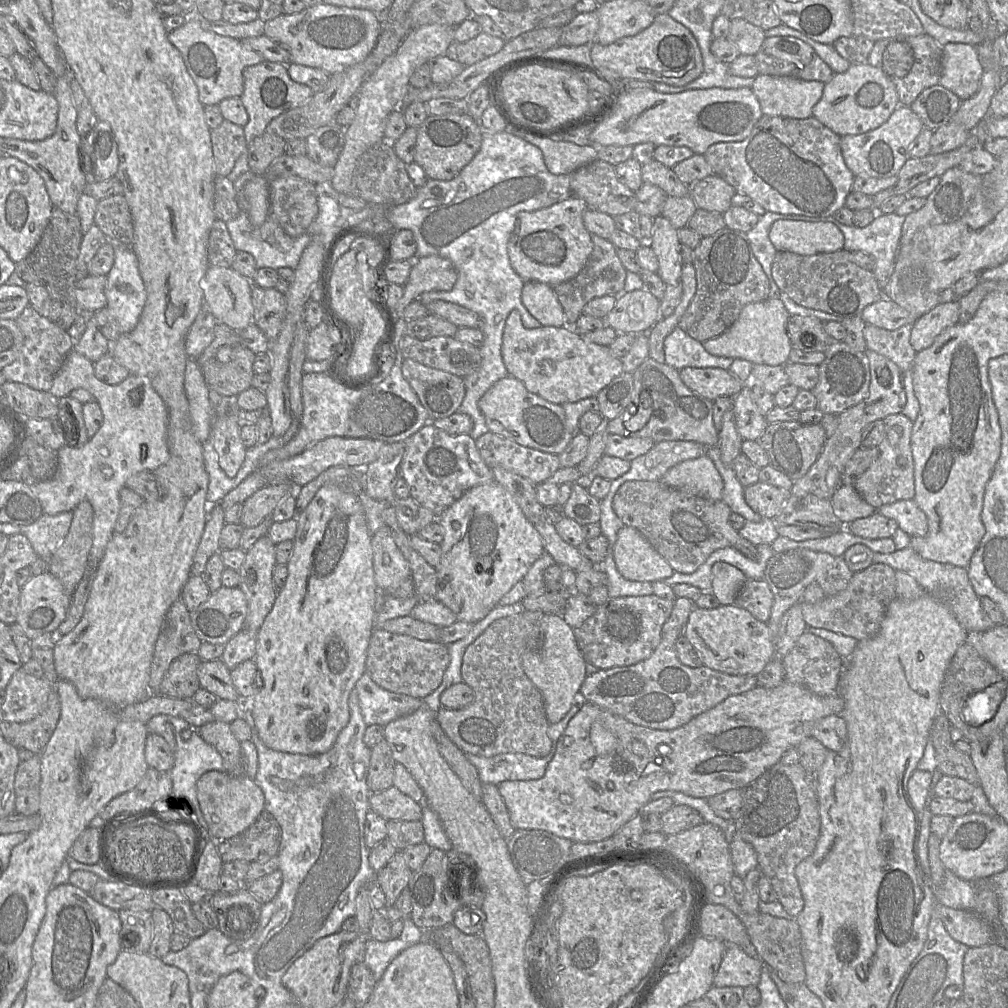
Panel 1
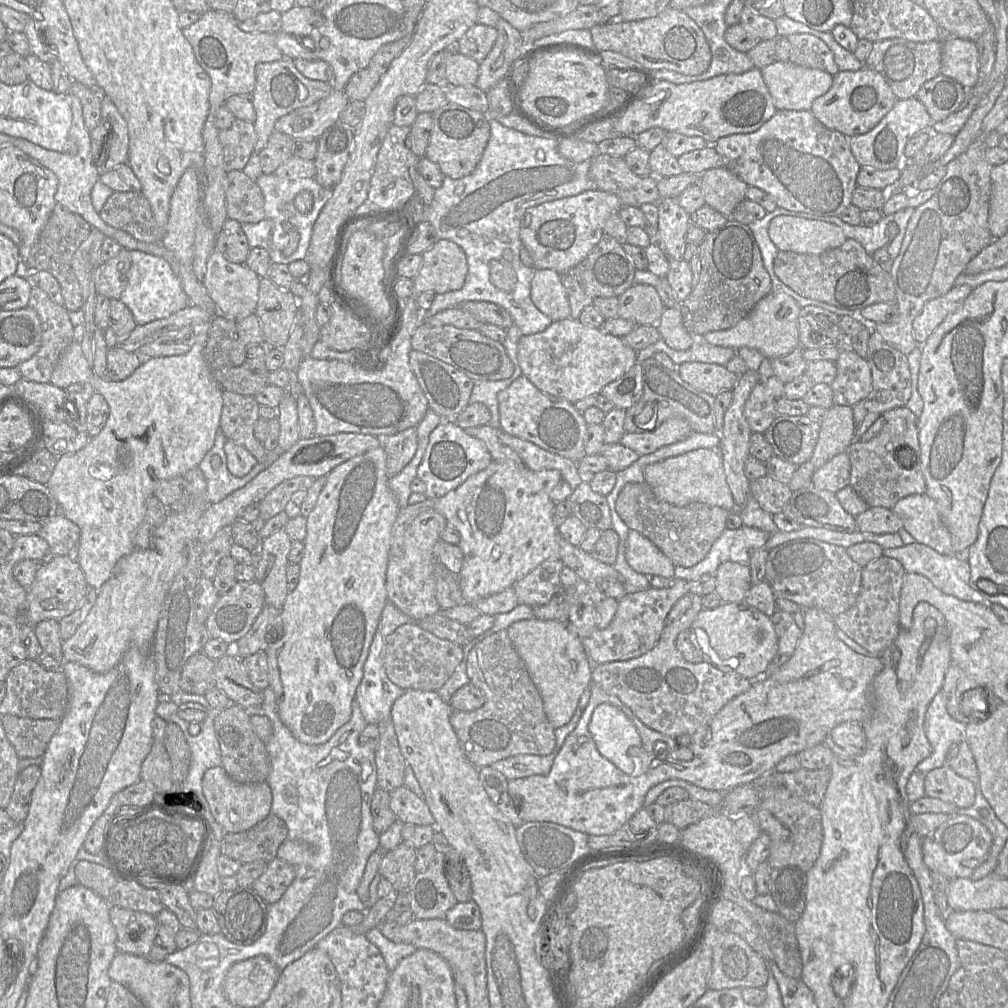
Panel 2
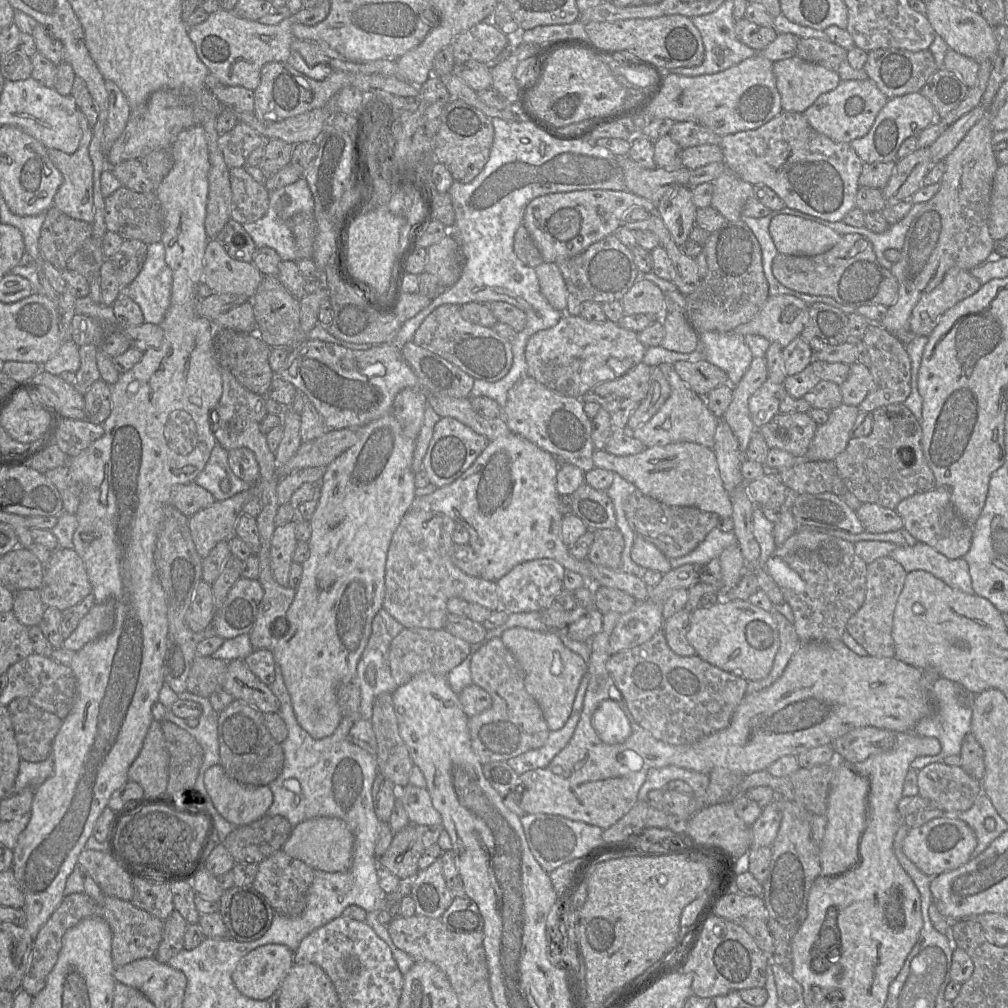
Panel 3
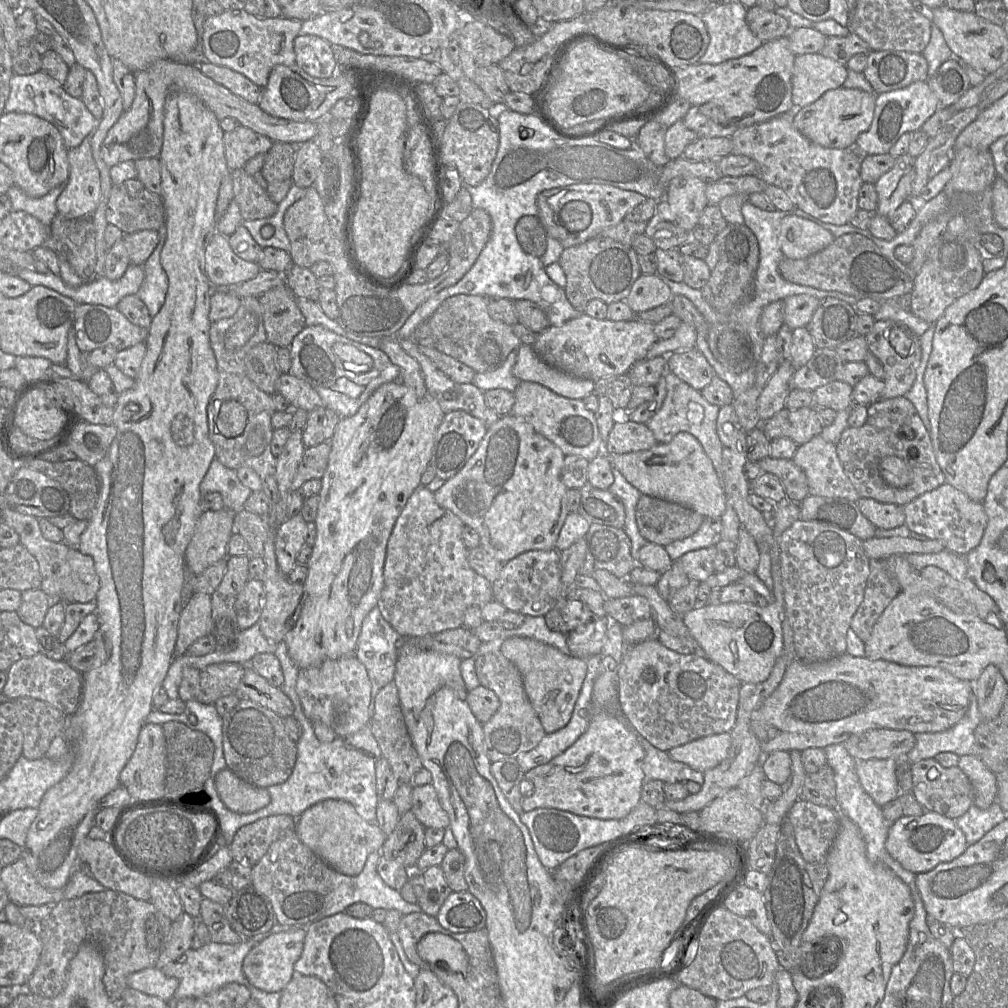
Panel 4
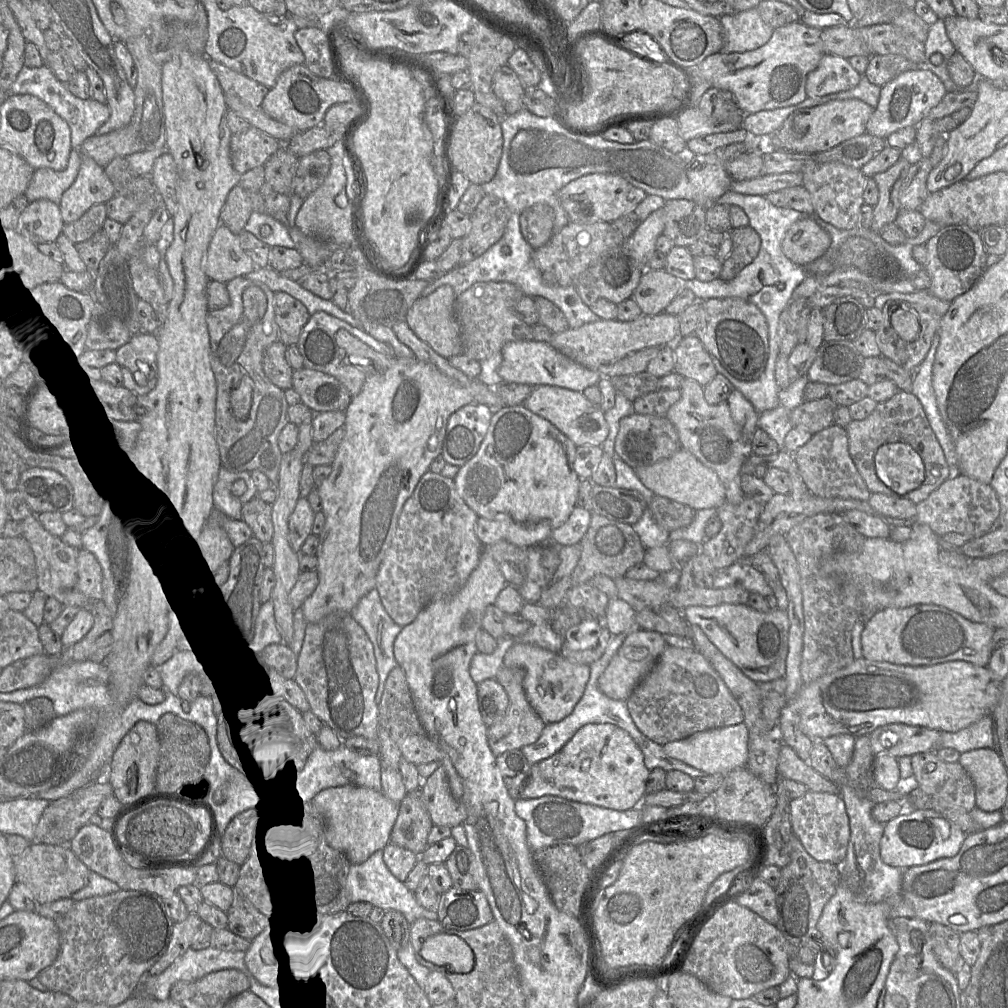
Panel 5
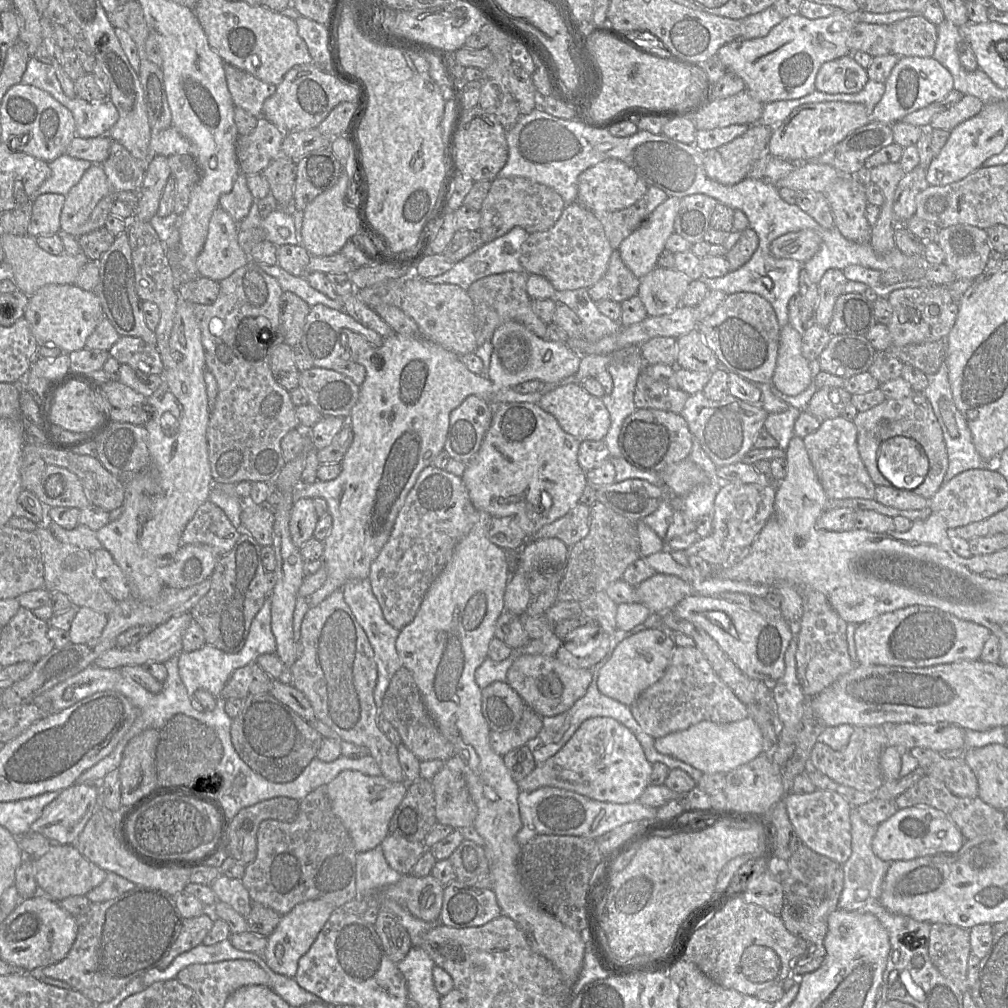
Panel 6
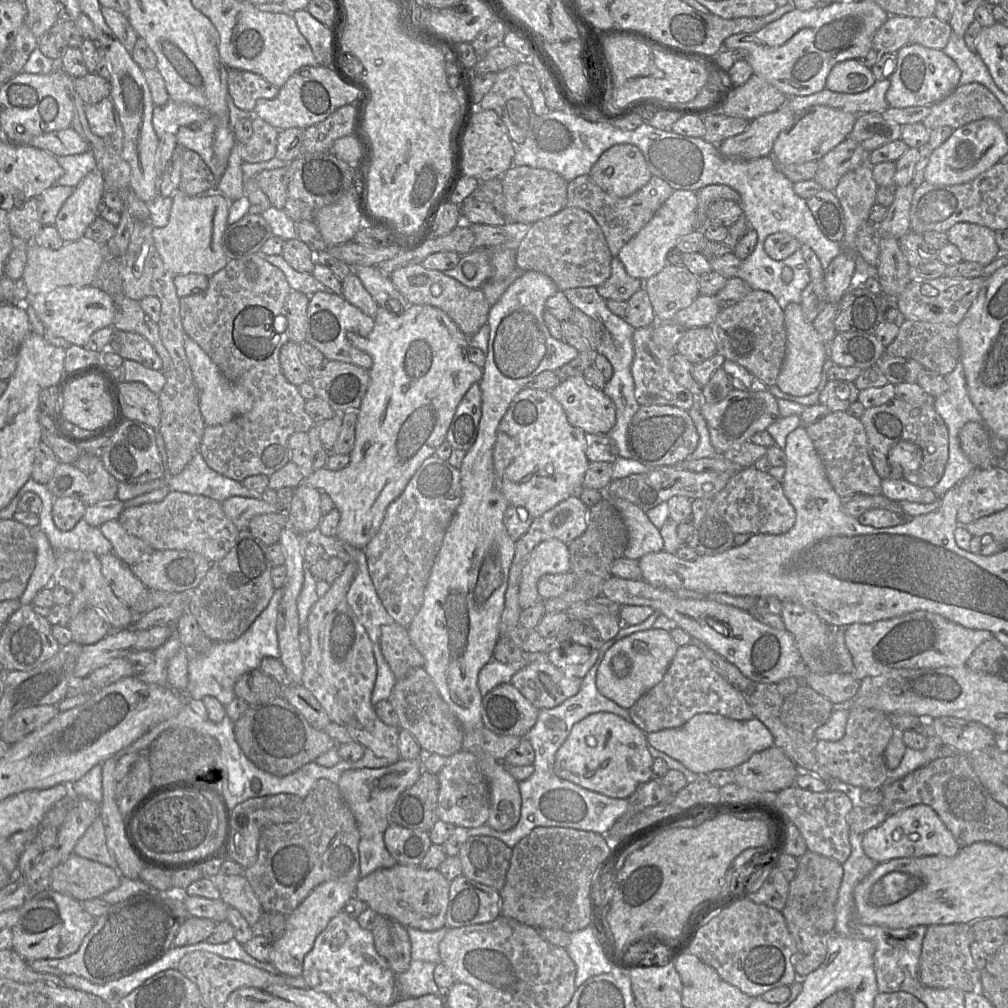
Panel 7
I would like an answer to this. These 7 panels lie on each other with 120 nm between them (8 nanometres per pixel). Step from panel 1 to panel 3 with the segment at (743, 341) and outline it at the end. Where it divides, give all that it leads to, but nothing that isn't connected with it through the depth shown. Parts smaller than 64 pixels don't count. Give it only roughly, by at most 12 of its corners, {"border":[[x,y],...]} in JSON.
{"border":[[769,296],[752,320],[731,332],[784,348],[800,336],[809,306]]}

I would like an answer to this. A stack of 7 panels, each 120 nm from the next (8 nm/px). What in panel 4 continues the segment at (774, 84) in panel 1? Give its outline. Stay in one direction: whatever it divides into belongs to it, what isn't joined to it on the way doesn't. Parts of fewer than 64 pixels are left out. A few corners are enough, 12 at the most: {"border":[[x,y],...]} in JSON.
{"border":[[821,53],[795,56],[792,102],[801,109],[843,85],[846,65]]}

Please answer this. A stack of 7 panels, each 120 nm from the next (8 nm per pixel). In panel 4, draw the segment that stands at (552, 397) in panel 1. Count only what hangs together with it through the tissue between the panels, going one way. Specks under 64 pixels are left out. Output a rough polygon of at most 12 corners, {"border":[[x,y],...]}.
{"border":[[581,313],[538,333],[549,366],[597,381],[626,374],[659,340],[635,317]]}

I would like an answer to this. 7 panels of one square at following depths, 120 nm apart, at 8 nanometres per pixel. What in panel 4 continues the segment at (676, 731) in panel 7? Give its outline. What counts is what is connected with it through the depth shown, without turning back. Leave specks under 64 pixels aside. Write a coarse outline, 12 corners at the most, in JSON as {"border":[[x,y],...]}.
{"border":[[725,732],[671,748],[674,761],[705,772],[727,757]]}

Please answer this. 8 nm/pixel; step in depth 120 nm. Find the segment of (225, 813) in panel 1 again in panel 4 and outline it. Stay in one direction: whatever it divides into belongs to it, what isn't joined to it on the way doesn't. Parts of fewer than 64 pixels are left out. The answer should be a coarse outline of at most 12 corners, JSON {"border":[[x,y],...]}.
{"border":[[227,767],[214,782],[221,801],[249,814],[270,803],[266,788]]}

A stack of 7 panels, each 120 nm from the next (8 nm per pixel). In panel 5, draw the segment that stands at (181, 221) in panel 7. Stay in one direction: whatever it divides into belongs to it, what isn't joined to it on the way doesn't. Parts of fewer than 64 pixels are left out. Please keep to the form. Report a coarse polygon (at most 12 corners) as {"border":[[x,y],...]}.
{"border":[[222,223],[204,260],[210,281],[227,283],[256,265]]}

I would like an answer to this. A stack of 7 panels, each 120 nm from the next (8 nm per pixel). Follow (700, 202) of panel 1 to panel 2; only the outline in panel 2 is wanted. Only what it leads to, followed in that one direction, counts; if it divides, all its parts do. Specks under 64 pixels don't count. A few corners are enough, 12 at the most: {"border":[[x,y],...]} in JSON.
{"border":[[725,167],[699,176],[705,204],[727,218],[748,186]]}

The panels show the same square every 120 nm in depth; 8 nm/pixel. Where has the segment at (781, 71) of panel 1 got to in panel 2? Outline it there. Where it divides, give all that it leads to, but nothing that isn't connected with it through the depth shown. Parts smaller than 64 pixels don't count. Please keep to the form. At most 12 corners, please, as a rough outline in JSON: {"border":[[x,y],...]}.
{"border":[[807,34],[776,38],[776,61],[837,75],[828,46]]}

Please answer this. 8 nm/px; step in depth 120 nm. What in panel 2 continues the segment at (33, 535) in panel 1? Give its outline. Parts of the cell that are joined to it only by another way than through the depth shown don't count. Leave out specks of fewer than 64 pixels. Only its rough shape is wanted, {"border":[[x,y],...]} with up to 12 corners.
{"border":[[61,514],[36,533],[50,556],[72,555],[79,527]]}

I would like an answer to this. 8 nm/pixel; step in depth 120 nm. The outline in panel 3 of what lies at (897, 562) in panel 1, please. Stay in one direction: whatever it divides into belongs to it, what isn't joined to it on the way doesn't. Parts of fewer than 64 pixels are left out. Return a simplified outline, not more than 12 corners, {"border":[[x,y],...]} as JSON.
{"border":[[926,543],[889,557],[906,573],[923,570],[951,588],[975,594],[969,566]]}

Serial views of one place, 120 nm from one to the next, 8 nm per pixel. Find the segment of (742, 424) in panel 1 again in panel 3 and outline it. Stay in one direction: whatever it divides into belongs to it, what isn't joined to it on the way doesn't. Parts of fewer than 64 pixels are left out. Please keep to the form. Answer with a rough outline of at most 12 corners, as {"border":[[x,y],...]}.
{"border":[[767,379],[749,398],[750,417],[760,429],[779,413],[788,393]]}

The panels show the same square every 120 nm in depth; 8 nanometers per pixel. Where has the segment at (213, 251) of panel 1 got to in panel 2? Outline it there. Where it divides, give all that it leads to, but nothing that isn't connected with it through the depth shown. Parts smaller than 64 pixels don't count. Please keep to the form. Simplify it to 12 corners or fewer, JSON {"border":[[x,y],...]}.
{"border":[[226,219],[215,249],[245,264],[250,247],[238,221]]}

